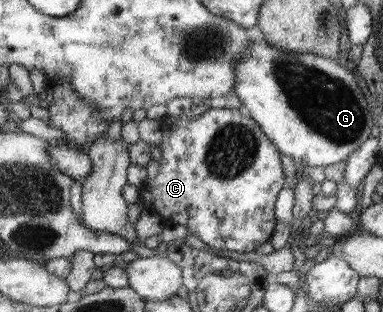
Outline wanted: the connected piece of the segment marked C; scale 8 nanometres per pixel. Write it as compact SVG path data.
M211 108L208 112L200 114L195 118L185 118L181 116L172 119L173 126L162 132L162 141L160 142L161 156L158 162L158 173L154 179L146 181L140 188L139 194L141 202L157 214L160 214L168 224L174 224L187 227L189 234L197 236L213 248L213 250L233 250L233 252L249 252L255 250L259 244L265 244L273 236L275 228L275 202L277 194L286 184L283 180L283 170L281 170L281 154L279 148L268 138L268 135L261 130L261 127L250 116L244 114L239 109L230 108Z

